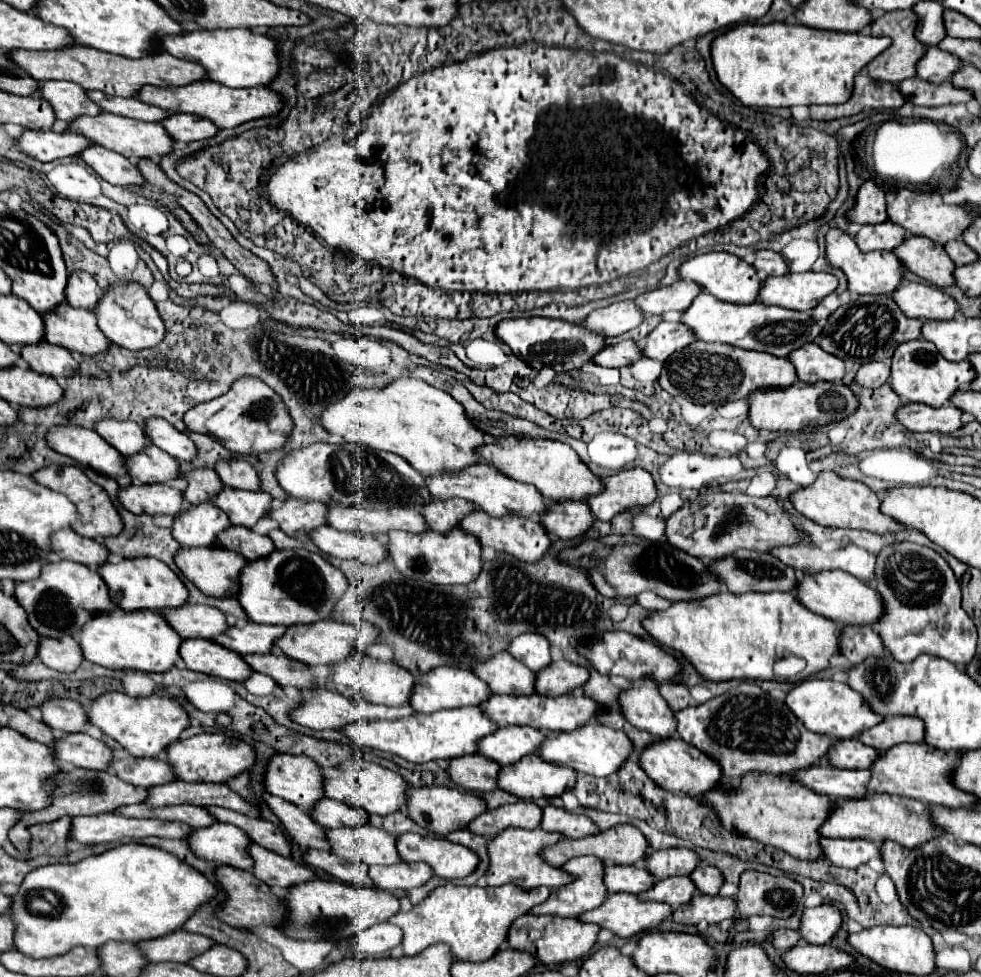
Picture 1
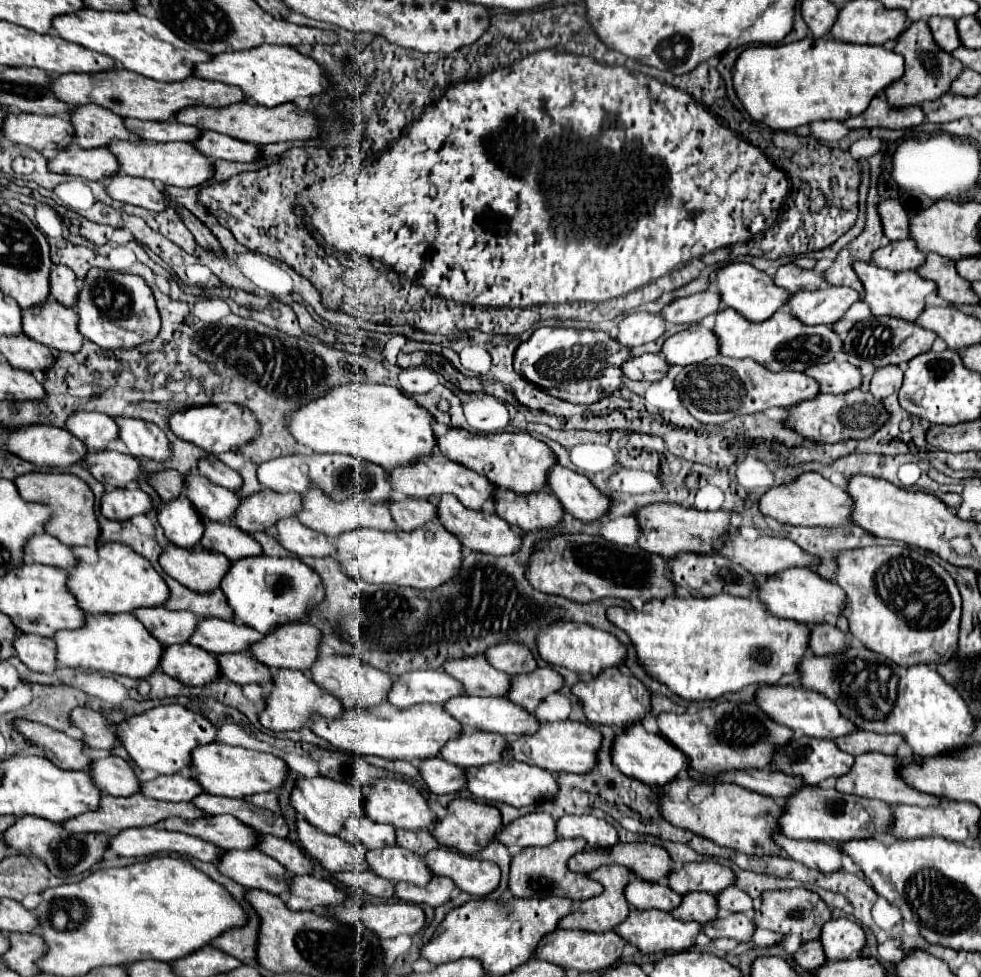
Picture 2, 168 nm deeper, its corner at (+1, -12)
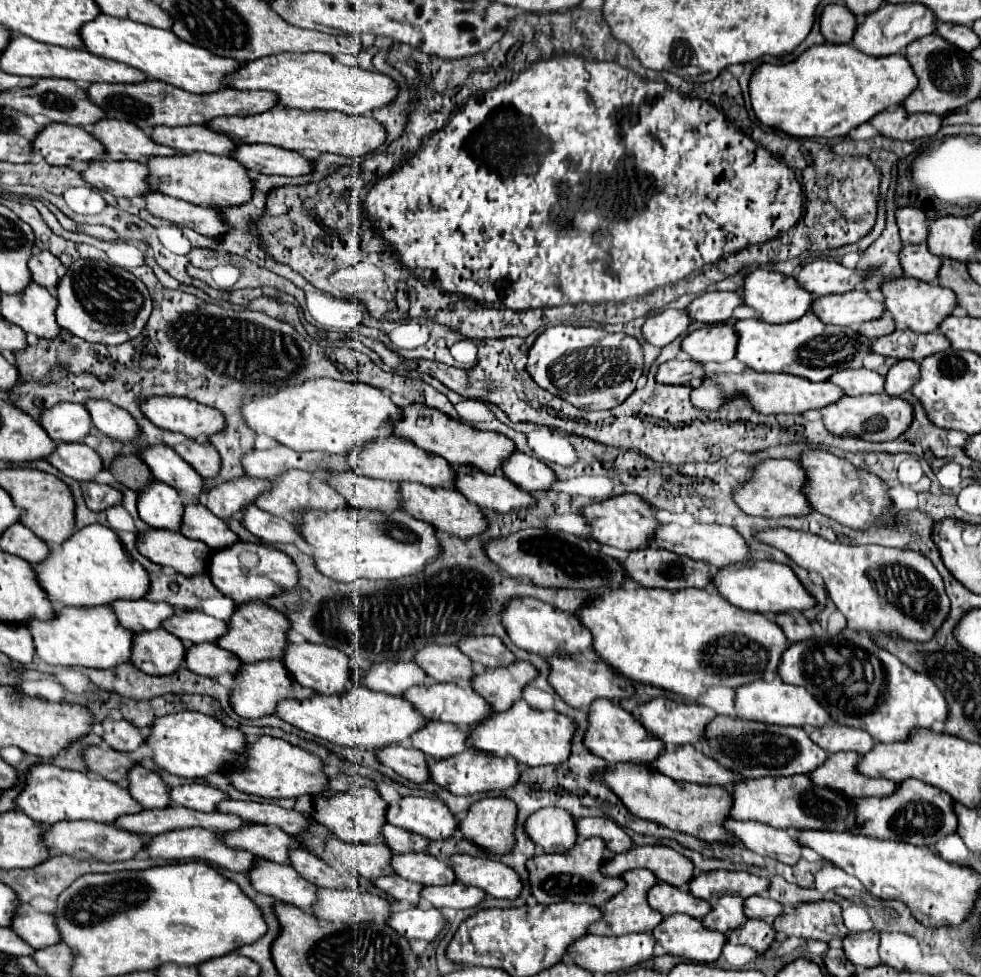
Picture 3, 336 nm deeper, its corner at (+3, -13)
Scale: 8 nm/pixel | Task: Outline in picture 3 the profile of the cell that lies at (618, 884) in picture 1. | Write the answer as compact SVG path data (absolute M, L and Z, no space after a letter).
M658 882L648 890L648 904L660 914L682 912L692 918L702 918L710 910L710 902L694 898L688 890L668 886L664 882Z

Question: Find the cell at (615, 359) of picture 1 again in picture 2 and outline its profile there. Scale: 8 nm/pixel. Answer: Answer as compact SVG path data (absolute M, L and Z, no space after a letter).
M642 355L642 357L628 359L622 365L622 369L628 379L658 381L670 371L670 365L666 363L666 359L662 355Z

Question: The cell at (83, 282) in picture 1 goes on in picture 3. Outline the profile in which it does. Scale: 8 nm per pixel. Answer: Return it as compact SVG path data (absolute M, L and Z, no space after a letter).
M36 250L30 258L30 270L32 270L32 280L40 286L44 286L50 292L56 292L60 276L58 276L58 268L62 266L62 262L50 254L50 252L42 252Z

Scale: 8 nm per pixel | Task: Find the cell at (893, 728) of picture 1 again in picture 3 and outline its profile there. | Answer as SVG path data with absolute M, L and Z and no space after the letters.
M828 726L828 730L814 730L810 732L810 738L830 754L842 752L842 750L854 750L858 754L866 754L874 748L874 738L858 728L848 726Z

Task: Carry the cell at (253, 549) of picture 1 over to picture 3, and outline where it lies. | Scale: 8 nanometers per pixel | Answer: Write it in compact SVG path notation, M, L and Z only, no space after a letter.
M186 504L184 510L184 530L182 534L192 540L208 544L212 550L222 550L236 544L240 538L228 528L228 524L216 518L202 504Z

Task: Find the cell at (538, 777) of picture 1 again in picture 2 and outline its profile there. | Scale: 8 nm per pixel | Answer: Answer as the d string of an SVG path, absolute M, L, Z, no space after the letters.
M504 757L494 765L482 765L478 769L464 769L466 773L466 787L472 795L488 801L508 803L512 807L526 807L538 801L552 797L558 789L556 779L546 769L538 769L536 765L526 765L522 761L514 761L512 757Z

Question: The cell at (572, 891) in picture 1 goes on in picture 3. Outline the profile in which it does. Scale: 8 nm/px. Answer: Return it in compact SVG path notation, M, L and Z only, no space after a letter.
M636 868L636 870L628 870L620 876L626 886L620 894L616 894L614 898L610 898L604 904L602 910L602 918L596 920L594 924L588 926L590 934L600 934L600 936L624 936L624 934L632 934L632 932L650 932L652 926L660 924L662 914L654 912L648 902L646 902L646 890L650 890L656 884L656 876L650 870L644 868Z

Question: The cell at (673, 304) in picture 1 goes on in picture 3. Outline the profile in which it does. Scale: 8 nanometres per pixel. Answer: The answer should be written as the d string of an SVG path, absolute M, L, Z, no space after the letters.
M704 292L696 300L692 300L686 308L690 320L698 320L704 324L724 322L730 318L732 310L740 306L738 292Z

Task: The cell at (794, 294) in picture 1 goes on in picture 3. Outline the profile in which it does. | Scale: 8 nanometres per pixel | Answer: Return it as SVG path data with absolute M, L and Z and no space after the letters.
M850 290L844 294L818 296L812 302L812 314L816 314L824 324L854 326L878 318L884 312L882 302L870 300L864 290Z

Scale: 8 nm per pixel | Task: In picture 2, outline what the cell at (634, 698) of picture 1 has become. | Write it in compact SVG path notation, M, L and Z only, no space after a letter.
M616 667L602 669L602 673L590 677L588 681L578 681L572 689L572 695L576 695L582 701L582 709L588 721L598 725L610 725L614 729L622 729L630 723L642 721L642 717L650 711L650 689L646 689L634 675L622 673Z

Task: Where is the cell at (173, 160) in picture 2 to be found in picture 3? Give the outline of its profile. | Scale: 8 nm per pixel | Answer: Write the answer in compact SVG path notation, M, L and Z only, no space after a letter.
M208 152L176 154L176 156L154 156L146 162L148 178L152 190L160 190L168 196L192 202L196 206L230 206L242 204L252 196L252 184L248 170L240 166L230 156L216 156Z

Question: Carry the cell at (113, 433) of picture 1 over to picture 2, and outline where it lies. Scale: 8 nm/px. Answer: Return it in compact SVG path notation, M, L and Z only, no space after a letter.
M78 411L66 419L66 429L78 437L90 451L102 451L108 441L118 439L118 427L112 417L98 411Z

